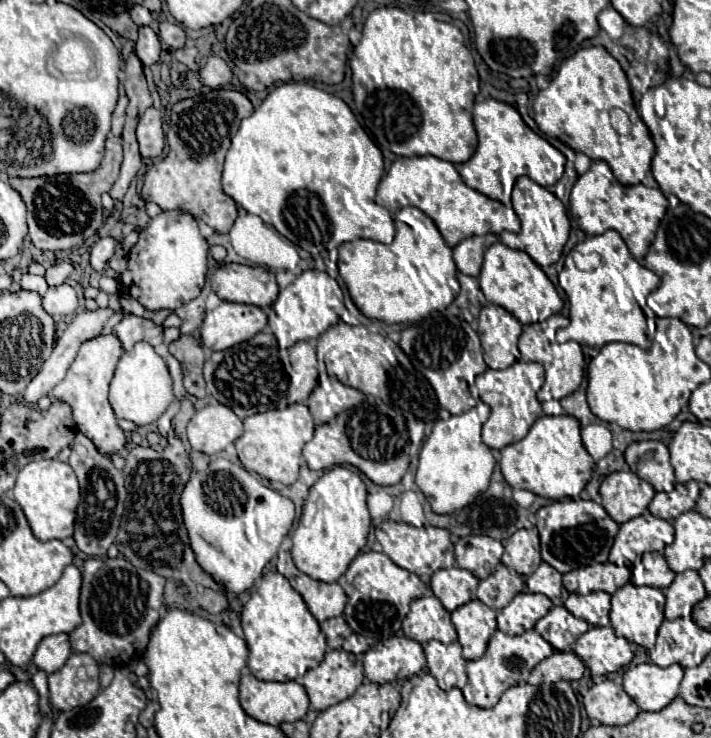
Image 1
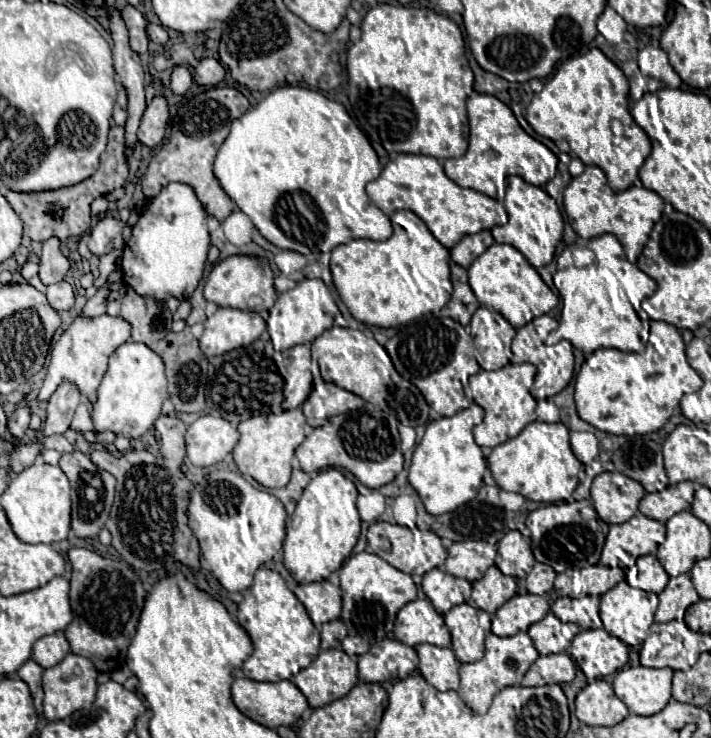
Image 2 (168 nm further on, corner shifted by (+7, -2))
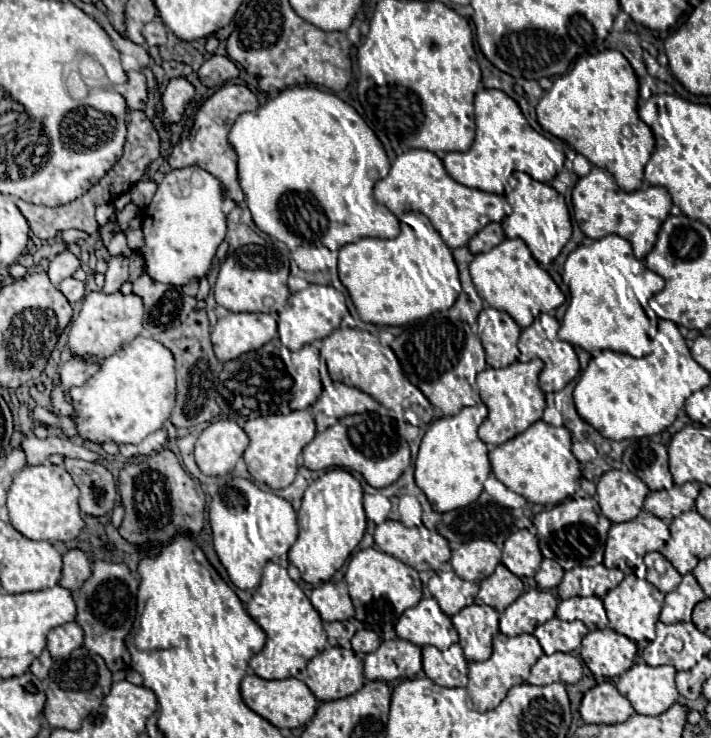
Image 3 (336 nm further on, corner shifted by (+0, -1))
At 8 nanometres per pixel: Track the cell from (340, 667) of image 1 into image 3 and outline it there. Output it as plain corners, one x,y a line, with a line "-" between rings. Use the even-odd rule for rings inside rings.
340,646
326,648
308,662
304,682
320,702
346,698
364,686
362,658

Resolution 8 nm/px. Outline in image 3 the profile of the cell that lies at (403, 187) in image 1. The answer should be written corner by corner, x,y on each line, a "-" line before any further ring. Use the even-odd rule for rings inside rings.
408,150
400,154
392,162
390,174
376,182
374,198
396,216
404,212
422,212
452,250
466,246
488,222
502,222
502,218
512,213
512,210
504,210
504,196
468,188
452,180
444,170
442,160
428,150

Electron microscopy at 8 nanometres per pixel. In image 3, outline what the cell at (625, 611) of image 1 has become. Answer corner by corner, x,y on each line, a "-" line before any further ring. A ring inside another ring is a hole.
630,574
614,590
610,590
602,602
606,608
608,620
610,620
610,628
616,630
618,634
628,636
638,646
646,646
648,642
652,642
656,638
656,622
660,618
664,594
658,588
654,588
650,582
640,580
634,574

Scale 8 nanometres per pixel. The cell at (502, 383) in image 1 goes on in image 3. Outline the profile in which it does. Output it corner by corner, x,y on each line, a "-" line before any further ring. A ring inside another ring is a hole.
538,358
530,362
514,362
506,368
486,368
478,374
478,390
480,398
488,408
486,420
478,428
478,436
486,444
504,444
510,438
522,434
530,424
538,422
542,418
542,412
546,408
544,392
538,386
538,374
542,370
542,362

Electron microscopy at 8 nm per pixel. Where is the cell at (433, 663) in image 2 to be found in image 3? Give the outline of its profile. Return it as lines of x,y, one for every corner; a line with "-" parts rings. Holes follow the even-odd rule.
458,644
447,650
438,650
434,646
422,648
422,664
424,672
438,686
466,686
468,682
468,662
462,656
462,648

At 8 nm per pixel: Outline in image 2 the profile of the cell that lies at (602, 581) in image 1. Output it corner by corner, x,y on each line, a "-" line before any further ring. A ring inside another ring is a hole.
572,567
557,574
554,590
559,597
583,598
585,595
603,595
619,581
625,579
625,573
619,567

